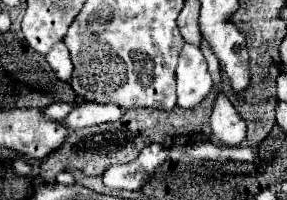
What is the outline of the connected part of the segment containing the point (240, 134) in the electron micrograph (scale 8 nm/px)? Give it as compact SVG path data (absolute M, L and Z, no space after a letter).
M216 92L210 116L210 130L212 136L216 136L222 144L230 148L238 148L244 142L246 122L240 118L224 92Z

